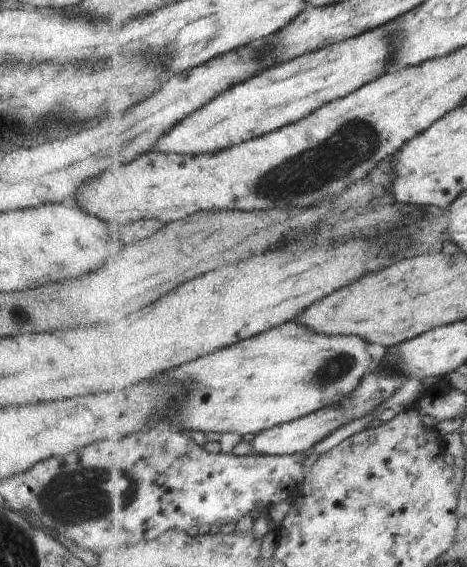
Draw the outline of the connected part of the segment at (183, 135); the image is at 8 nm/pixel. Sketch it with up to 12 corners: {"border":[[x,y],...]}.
{"border":[[383,25],[277,62],[153,151],[220,153],[393,71]]}

